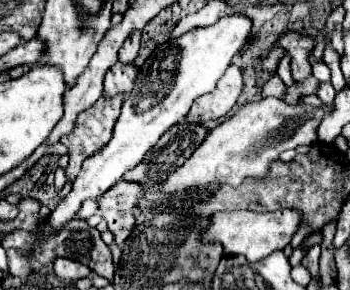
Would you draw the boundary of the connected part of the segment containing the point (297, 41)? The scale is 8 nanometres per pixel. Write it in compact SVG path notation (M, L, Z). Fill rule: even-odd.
M283 31L279 33L279 45L289 53L291 57L291 71L295 81L303 81L311 75L311 49L313 49L313 39L309 35L297 33L297 31Z

